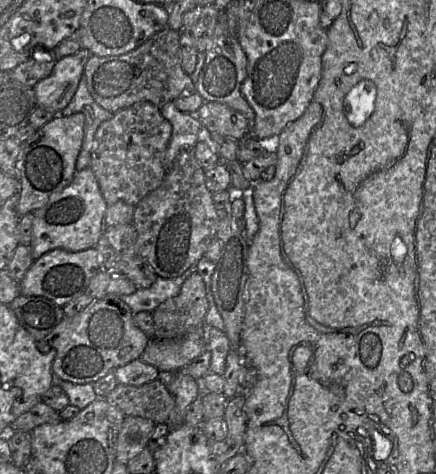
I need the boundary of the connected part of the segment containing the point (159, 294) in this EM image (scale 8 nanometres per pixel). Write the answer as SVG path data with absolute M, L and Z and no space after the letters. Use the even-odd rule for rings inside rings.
M197 265L190 267L179 277L173 279L157 277L150 287L139 288L133 294L119 297L130 307L134 315L142 311L153 313L161 303L178 295L185 280L195 272Z

